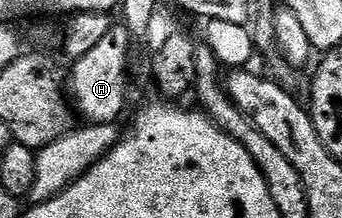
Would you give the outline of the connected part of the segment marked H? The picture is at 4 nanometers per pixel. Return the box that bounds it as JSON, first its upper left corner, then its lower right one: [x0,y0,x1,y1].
[69,26,133,124]

